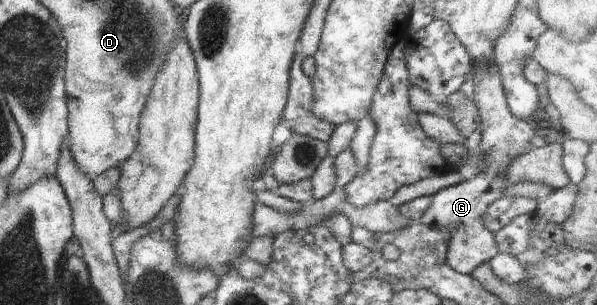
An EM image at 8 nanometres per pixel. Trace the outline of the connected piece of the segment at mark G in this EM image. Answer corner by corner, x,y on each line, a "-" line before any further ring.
474,61
468,78
468,89
478,107
480,115
478,124
482,127
481,142
478,147
482,171
474,179
461,181
460,184
440,190
432,196
432,203
422,215
420,222
452,229
452,237
447,248
448,266
457,273
471,275
481,263
488,262
492,256
499,253
494,234
488,228
482,227
484,211
488,209
490,203
504,196
502,193
505,187
504,175
510,161
537,147
540,138
536,134
535,125
512,115
502,89
498,65
494,62
482,65

